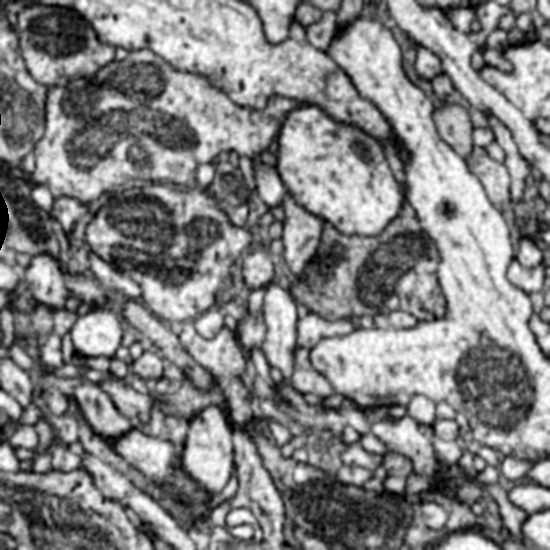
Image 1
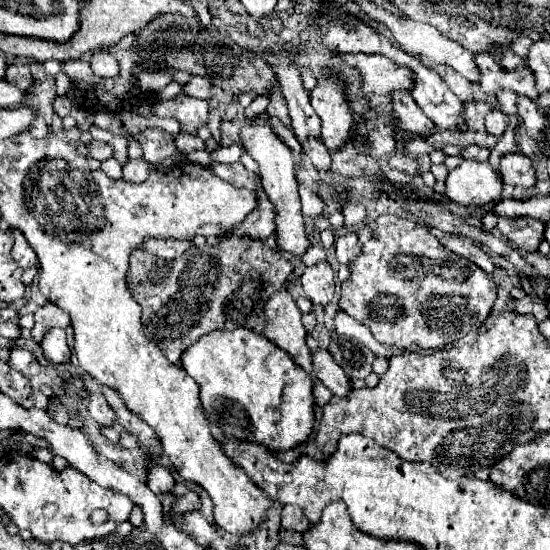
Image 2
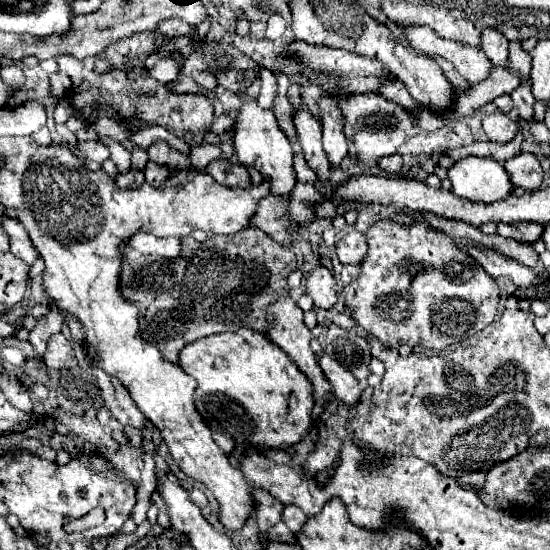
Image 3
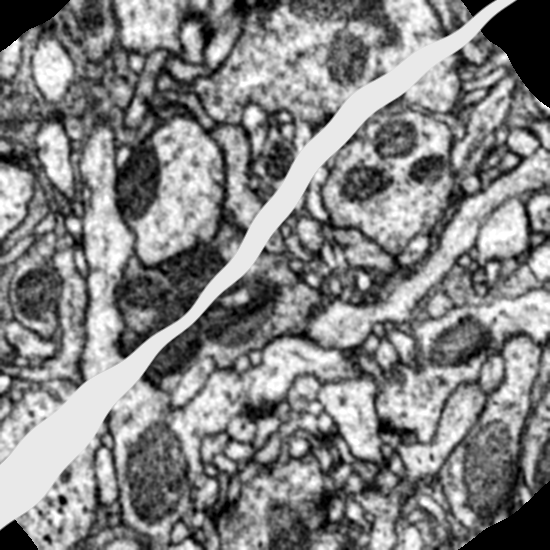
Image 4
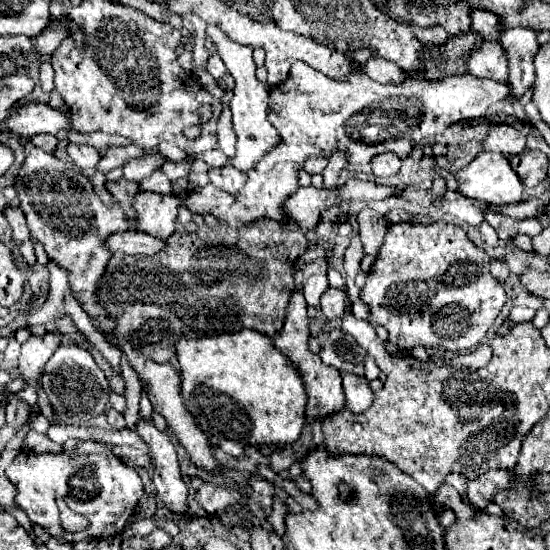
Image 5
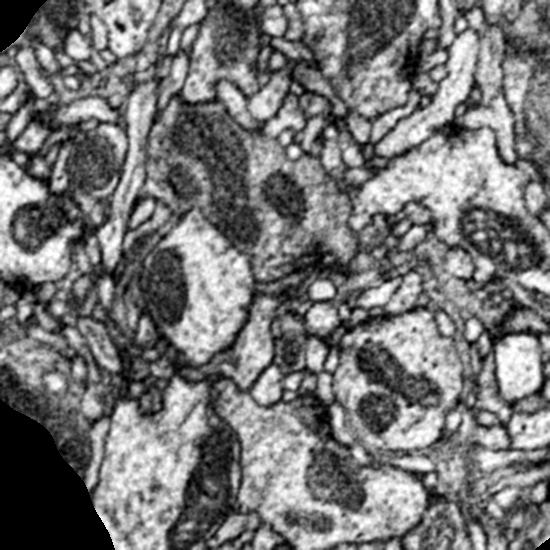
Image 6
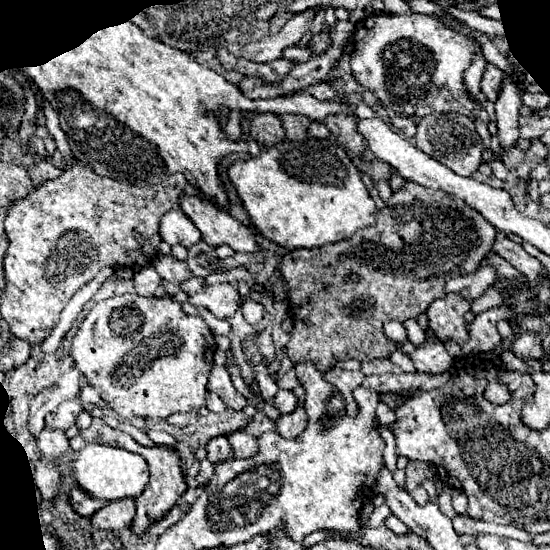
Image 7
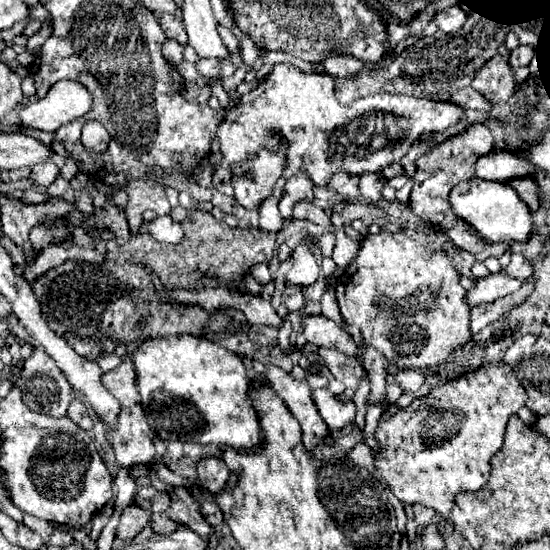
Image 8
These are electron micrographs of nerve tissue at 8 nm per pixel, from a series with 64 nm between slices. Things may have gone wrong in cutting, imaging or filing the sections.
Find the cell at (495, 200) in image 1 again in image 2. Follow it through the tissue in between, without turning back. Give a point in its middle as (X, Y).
(98, 407)

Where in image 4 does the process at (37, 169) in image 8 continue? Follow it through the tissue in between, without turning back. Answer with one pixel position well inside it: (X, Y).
(205, 497)

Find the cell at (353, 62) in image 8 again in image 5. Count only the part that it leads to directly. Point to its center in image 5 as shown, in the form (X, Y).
(380, 70)

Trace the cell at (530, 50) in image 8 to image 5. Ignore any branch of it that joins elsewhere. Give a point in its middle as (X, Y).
(522, 45)

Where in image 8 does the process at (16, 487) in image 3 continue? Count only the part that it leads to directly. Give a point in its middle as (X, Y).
(53, 468)

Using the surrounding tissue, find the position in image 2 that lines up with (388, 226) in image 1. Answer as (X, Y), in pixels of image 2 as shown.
(194, 341)

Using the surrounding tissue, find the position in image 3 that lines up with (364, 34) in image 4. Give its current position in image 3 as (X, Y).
(493, 398)

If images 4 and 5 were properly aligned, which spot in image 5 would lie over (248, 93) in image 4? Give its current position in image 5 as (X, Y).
(364, 418)

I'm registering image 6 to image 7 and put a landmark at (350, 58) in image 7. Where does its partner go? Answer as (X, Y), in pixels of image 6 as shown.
(52, 285)

